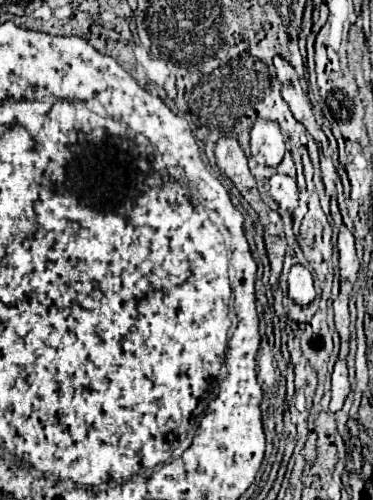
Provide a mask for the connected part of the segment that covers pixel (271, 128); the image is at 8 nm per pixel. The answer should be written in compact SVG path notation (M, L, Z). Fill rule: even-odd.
M258 118L250 130L250 150L258 164L278 166L286 152L286 138L278 122Z

